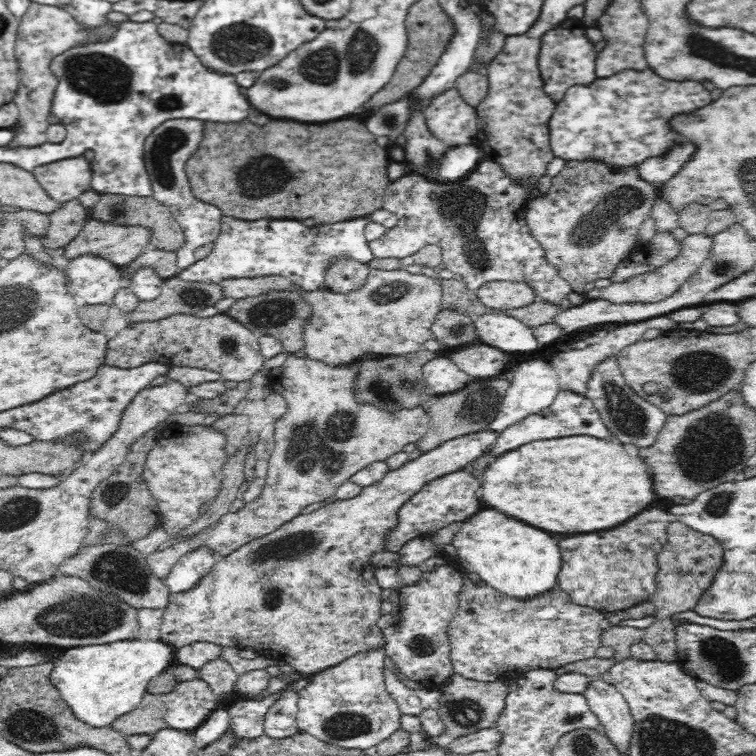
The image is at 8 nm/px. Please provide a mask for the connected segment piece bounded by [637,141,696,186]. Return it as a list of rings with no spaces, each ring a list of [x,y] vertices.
[[[687,141],[670,148],[664,155],[647,158],[637,168],[644,181],[660,186],[678,174],[695,152],[695,144]]]

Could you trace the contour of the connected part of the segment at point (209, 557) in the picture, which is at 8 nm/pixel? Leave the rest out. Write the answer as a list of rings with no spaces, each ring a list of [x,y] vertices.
[[[197,546],[186,556],[180,557],[178,564],[174,564],[168,576],[164,577],[164,582],[172,593],[192,590],[208,574],[217,559],[212,549]]]

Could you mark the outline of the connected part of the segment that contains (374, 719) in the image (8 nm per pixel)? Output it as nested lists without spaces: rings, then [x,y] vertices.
[[[370,649],[307,676],[306,688],[299,692],[297,705],[296,722],[300,732],[340,748],[372,752],[377,744],[400,729],[403,715],[386,690],[386,656],[384,649]]]

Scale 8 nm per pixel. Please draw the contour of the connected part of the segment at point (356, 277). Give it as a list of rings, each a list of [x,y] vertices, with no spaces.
[[[336,259],[326,270],[325,287],[332,293],[350,293],[361,288],[371,269],[354,259]]]

